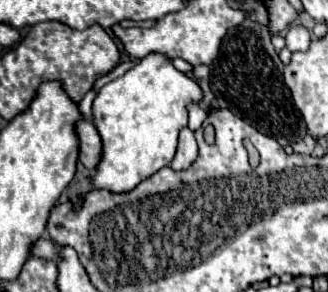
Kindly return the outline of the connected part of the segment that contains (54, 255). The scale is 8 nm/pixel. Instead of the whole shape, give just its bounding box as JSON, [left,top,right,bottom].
[31,237,61,263]

